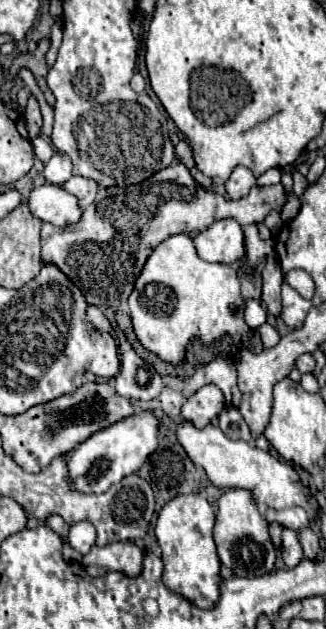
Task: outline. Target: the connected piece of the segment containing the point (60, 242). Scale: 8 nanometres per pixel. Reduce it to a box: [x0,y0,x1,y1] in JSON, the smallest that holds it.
[40,163,288,309]

